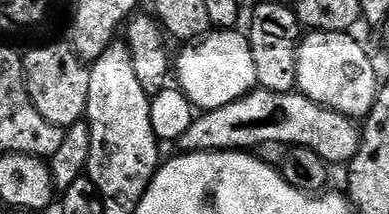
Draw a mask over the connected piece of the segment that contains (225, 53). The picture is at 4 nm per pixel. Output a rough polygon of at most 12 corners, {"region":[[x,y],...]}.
{"region":[[242,30],[182,48],[177,86],[200,112],[257,87]]}

